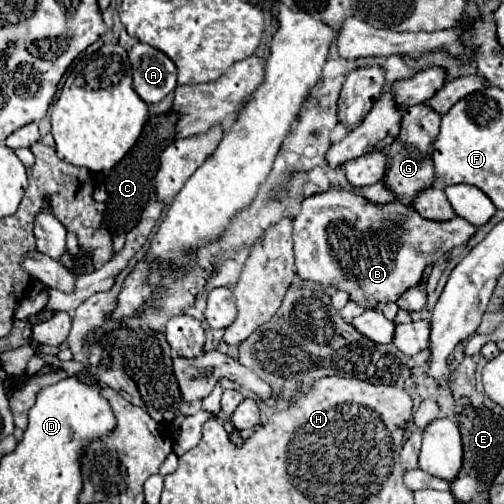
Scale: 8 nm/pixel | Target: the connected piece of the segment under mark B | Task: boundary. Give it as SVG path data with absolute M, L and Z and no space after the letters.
M331 187L325 193L307 197L301 203L301 211L293 221L295 265L301 279L321 283L323 287L335 285L337 289L347 291L351 301L371 309L377 303L397 301L397 297L409 287L419 285L427 265L443 257L443 253L451 251L453 247L465 245L475 235L475 231L477 229L461 217L453 217L451 221L429 221L423 219L413 207L405 207L399 201L377 207L357 193Z

